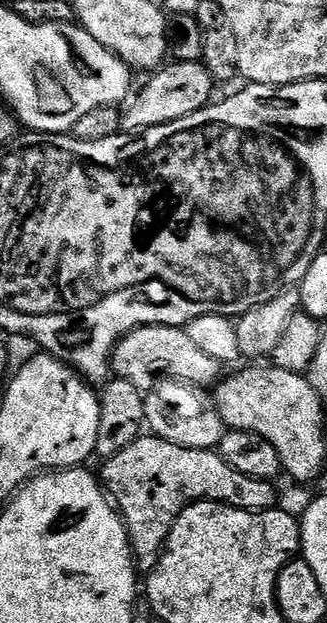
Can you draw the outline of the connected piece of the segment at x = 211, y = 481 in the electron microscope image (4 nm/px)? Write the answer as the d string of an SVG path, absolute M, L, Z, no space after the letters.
M143 436L136 439L124 452L116 452L116 456L105 459L101 463L100 481L117 511L126 523L126 531L130 534L130 547L134 549L134 560L139 575L145 576L152 568L156 568L158 555L166 544L172 524L180 516L184 507L192 502L223 502L226 506L241 510L272 510L279 505L278 490L269 478L253 478L244 476L244 472L236 472L214 450L200 448L180 448L180 444L172 444L163 438Z

